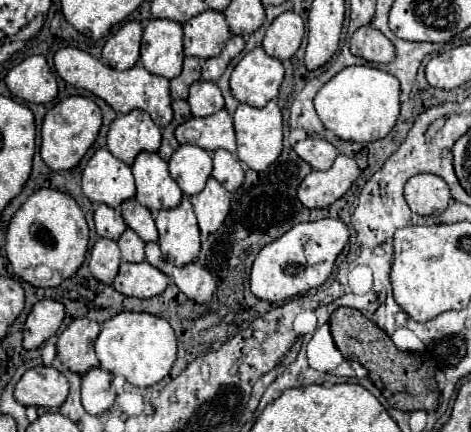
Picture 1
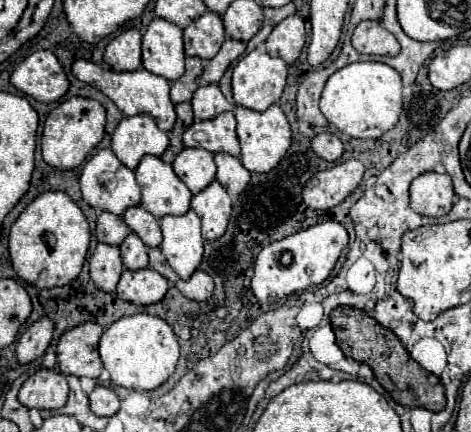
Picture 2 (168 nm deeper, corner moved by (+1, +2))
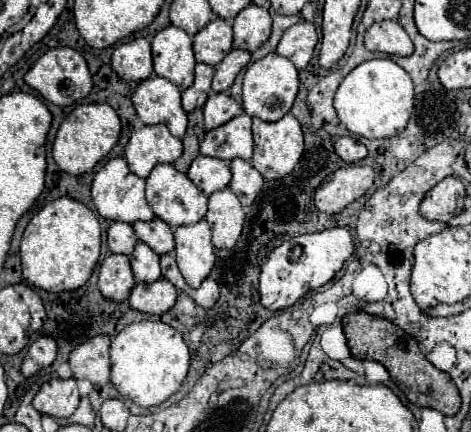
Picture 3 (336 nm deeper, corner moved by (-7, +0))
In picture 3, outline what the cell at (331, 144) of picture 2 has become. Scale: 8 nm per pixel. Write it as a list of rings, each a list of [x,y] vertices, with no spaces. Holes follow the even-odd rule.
[[[340,136],[340,138],[336,138],[336,140],[334,140],[334,150],[336,150],[336,154],[338,154],[344,162],[348,162],[348,164],[360,162],[360,160],[366,158],[366,154],[368,154],[366,146],[360,144],[360,142],[356,142],[352,136]]]

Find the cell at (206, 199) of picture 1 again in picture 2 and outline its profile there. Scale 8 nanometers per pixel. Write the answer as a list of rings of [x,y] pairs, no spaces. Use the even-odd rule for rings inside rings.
[[[214,180],[202,192],[192,196],[192,210],[202,220],[202,238],[218,240],[226,232],[232,214],[232,200],[220,182]]]

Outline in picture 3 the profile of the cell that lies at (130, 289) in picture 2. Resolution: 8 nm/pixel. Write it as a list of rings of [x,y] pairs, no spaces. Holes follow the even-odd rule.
[[[160,278],[156,282],[138,282],[132,292],[130,292],[130,306],[138,312],[144,312],[144,314],[162,314],[162,312],[168,312],[174,302],[176,302],[176,288],[174,284],[170,284],[166,278]]]

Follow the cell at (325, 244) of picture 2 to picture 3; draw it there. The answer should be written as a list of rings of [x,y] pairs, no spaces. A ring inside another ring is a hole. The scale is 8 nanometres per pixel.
[[[326,228],[322,232],[296,236],[272,250],[260,272],[260,302],[268,310],[284,310],[302,298],[308,290],[328,284],[342,264],[352,256],[354,240],[348,228]]]

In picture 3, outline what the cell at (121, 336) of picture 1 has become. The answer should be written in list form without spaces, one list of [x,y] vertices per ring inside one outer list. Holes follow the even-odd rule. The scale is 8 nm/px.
[[[142,320],[128,324],[110,344],[110,382],[114,388],[134,400],[138,406],[156,406],[170,398],[188,374],[190,352],[182,334],[160,320]]]

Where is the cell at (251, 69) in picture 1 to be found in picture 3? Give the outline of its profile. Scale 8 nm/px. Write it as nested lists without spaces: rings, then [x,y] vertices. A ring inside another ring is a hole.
[[[270,52],[268,56],[250,64],[244,74],[242,106],[248,116],[258,116],[266,122],[276,122],[292,108],[296,94],[298,94],[298,70],[288,58],[278,56],[276,52]]]

